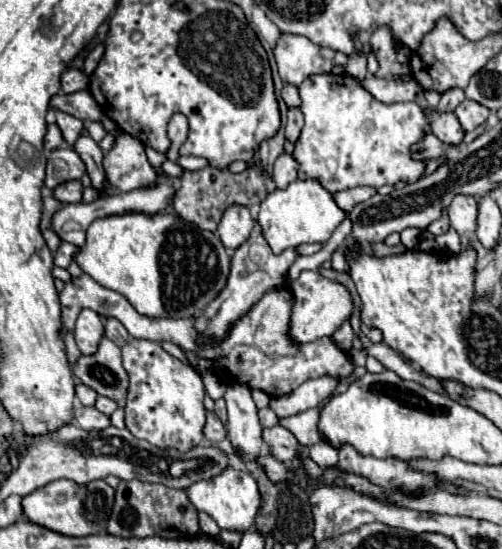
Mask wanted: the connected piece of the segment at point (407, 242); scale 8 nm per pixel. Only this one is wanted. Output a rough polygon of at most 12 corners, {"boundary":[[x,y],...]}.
{"boundary":[[421,229],[401,231],[401,243],[407,249],[415,249],[415,237],[419,237]]}

